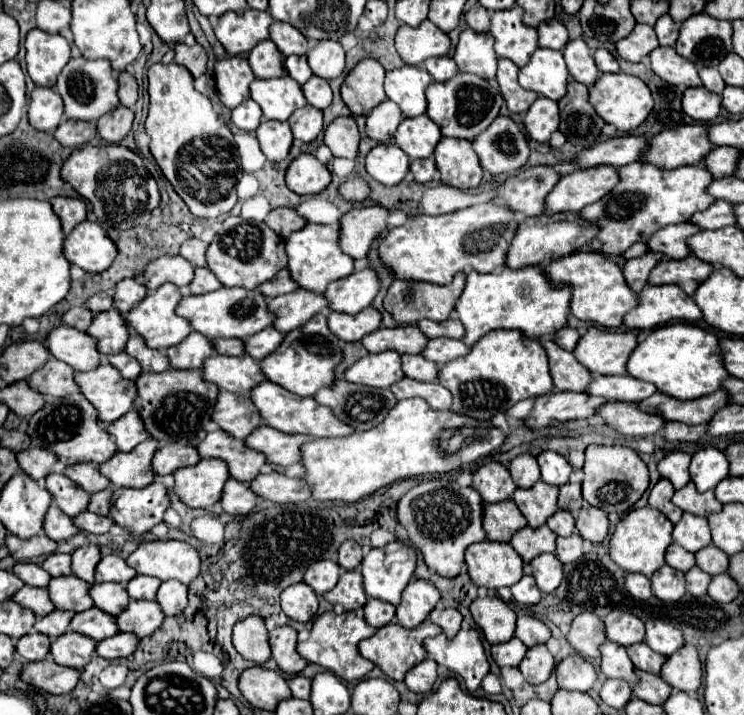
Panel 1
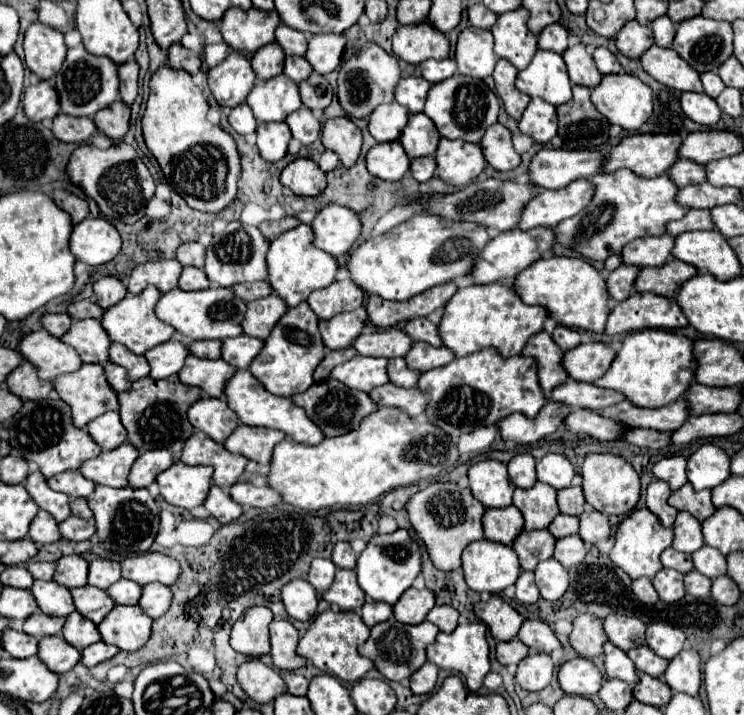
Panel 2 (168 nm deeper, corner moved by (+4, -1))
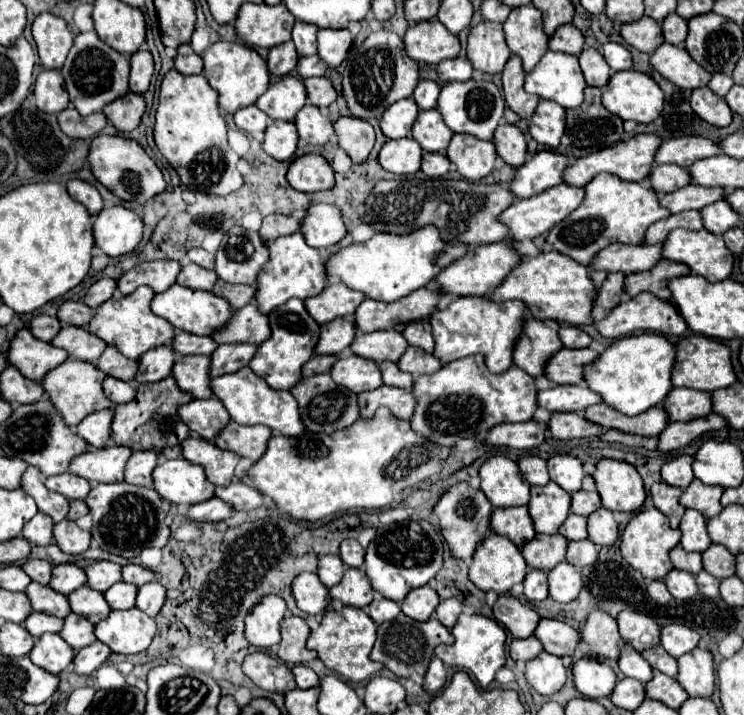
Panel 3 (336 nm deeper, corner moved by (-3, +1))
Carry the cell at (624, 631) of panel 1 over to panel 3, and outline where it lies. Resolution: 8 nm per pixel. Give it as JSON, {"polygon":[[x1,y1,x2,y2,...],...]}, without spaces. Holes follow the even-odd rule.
{"polygon":[[624,610,618,614,620,634,626,644,636,648,638,652,648,650,660,642,660,626,646,614,638,614,634,610],[640,646,640,648,638,648],[648,646,648,648,644,648]]}

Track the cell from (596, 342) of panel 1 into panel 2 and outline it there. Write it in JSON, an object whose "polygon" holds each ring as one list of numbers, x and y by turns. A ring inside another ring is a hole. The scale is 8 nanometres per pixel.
{"polygon":[[585,342,565,352,563,366,569,378,581,382,597,382,609,370,615,350,603,342]]}

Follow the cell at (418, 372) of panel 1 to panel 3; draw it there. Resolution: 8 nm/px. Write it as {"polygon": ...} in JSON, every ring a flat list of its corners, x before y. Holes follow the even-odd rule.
{"polygon":[[380,362,380,372,382,372,382,382,386,386,396,386,396,388,410,388,414,384,412,376,402,372,396,362]]}

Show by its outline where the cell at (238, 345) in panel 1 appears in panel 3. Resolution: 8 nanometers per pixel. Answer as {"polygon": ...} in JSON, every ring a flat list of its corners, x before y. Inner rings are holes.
{"polygon":[[176,332,172,340,172,350,176,354,188,356,188,354,206,354,210,356,216,350,216,342,212,342,210,336,196,336,188,332]]}

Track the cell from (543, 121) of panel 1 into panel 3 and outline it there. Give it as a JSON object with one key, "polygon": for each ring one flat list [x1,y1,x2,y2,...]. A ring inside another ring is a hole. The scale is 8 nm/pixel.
{"polygon":[[540,100,532,120,530,120,530,136,544,146,558,148,560,138,564,136,566,110,550,100]]}

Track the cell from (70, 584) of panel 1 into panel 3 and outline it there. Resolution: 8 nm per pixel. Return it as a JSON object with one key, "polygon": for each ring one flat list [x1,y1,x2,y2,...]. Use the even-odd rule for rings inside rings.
{"polygon":[[32,582,26,588,26,596,30,600,32,610,36,610,36,612,52,614,52,616,58,616,58,618,66,618,70,614,70,606,68,606,66,596,54,592,48,586,40,586,40,584]]}

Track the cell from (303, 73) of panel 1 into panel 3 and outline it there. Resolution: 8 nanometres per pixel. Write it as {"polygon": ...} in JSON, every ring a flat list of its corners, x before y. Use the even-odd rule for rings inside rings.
{"polygon":[[306,56,306,58,300,58,298,66,296,66,296,72,302,76,302,78,312,78,312,76,324,76,326,72,326,64,322,62,320,56]]}

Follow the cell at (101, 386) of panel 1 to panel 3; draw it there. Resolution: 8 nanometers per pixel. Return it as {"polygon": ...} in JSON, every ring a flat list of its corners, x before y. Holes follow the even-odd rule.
{"polygon":[[66,360,60,366,52,368,44,378,42,378,42,386,44,392,48,394,50,402,54,402,56,410,60,412,60,416,64,418,64,422,74,428,76,422,80,422,82,418,86,418,92,412,104,410,104,408,112,408,112,402,104,396,102,392,102,380,106,378,106,374,102,374,102,370,98,370,96,366,92,366,90,362,82,362,82,360]]}

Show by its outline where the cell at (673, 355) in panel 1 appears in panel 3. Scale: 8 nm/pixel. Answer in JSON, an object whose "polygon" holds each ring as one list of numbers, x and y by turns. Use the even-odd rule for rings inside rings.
{"polygon":[[644,332,638,336,624,336,620,340,614,340,592,364,584,368,584,380,592,392,602,396,602,402,626,416,636,416,660,404,672,390,670,372,674,358,674,344,660,334]]}

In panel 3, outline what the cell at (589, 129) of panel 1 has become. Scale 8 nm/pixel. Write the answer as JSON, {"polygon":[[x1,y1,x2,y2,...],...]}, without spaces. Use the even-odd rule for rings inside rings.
{"polygon":[[588,86,584,90,582,106,566,112,566,134,568,134,570,142,574,146,580,146,580,148,606,148,606,146,612,146,612,144,620,142,622,134,624,134,622,124,624,124,624,120,620,120,616,114,608,112,602,106,602,102,600,102,600,88,590,88]]}

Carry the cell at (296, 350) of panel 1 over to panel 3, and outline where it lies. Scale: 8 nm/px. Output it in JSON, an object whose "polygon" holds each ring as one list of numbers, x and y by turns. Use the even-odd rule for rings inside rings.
{"polygon":[[292,298,284,306,278,306,276,310,272,310,268,314,268,320,270,320,272,336,258,346,258,350,250,362,250,368,260,378,264,378,270,388,288,390,300,382,300,378,302,378,300,370,314,352,314,346,316,346,318,334,320,334,320,326,310,318,310,314,304,308,304,302,298,298]]}

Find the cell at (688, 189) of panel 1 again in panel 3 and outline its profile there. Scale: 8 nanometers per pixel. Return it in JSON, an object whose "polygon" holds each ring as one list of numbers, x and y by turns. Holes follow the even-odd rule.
{"polygon":[[598,174,584,186,584,192,584,202,578,210,556,224,546,238,556,252,570,256,584,266,588,266,594,254,608,244,640,244,650,224,670,216,670,212,658,204,656,192,644,182,624,182,612,174]]}

